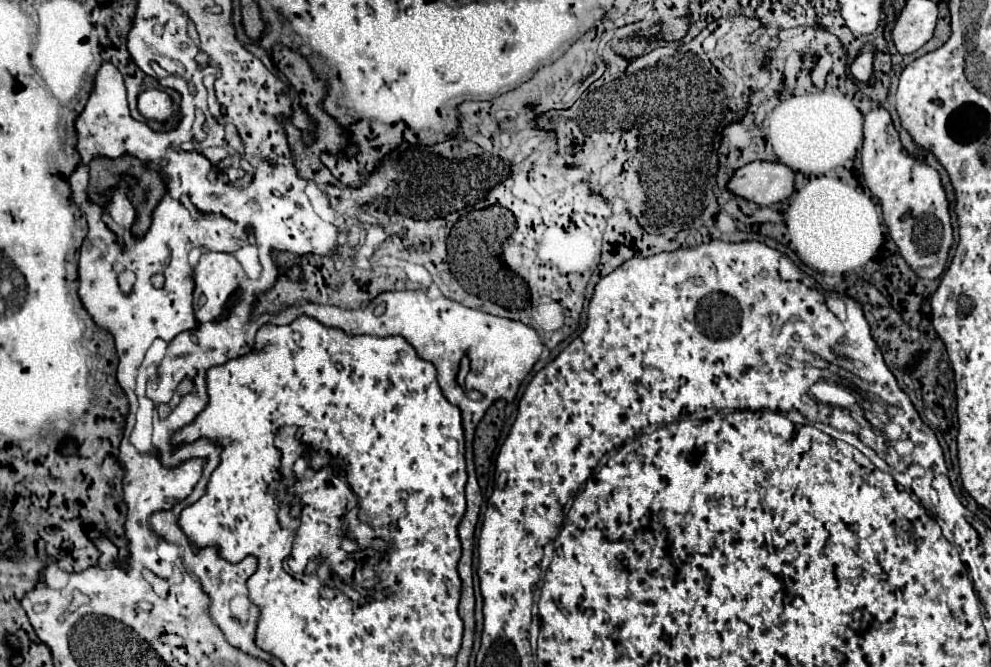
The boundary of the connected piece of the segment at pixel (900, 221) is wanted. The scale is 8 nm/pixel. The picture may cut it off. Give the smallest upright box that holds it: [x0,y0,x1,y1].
[862,109,954,279]

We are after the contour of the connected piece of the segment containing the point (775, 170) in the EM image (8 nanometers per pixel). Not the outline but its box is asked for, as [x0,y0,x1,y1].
[728,161,794,205]

